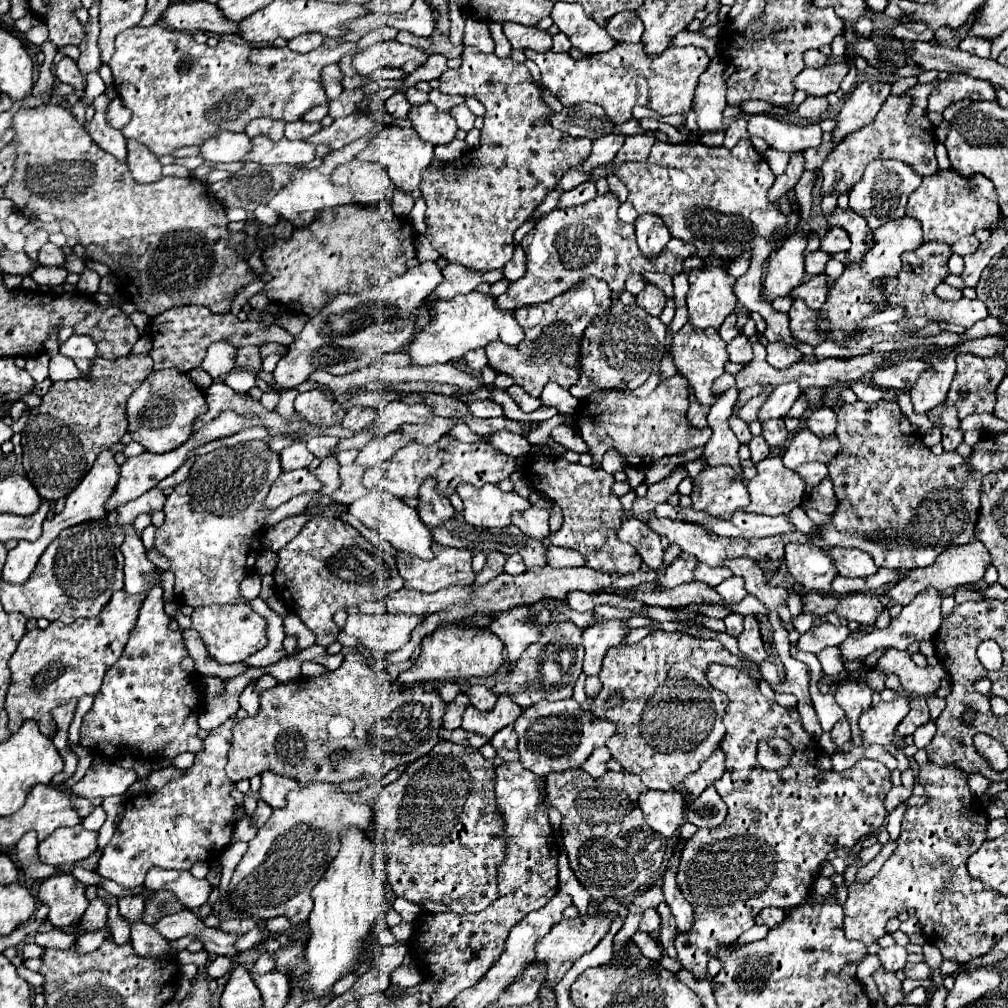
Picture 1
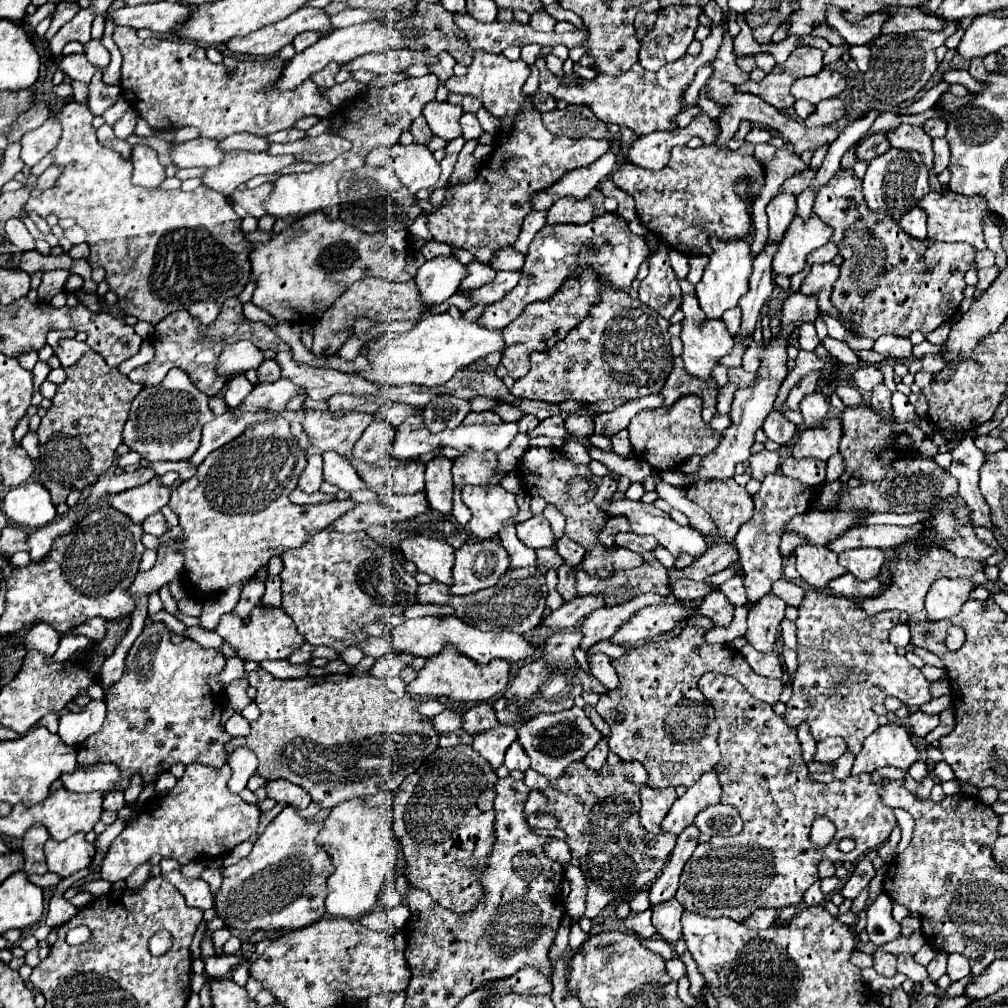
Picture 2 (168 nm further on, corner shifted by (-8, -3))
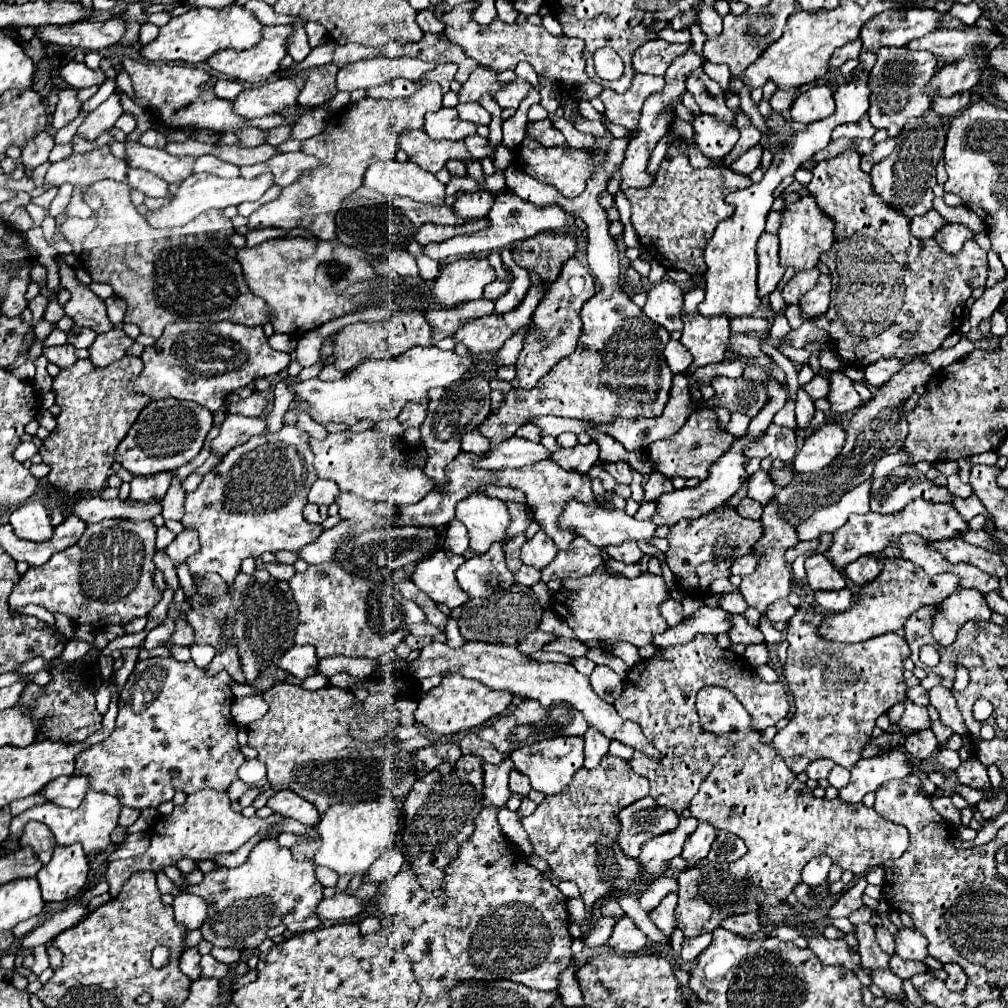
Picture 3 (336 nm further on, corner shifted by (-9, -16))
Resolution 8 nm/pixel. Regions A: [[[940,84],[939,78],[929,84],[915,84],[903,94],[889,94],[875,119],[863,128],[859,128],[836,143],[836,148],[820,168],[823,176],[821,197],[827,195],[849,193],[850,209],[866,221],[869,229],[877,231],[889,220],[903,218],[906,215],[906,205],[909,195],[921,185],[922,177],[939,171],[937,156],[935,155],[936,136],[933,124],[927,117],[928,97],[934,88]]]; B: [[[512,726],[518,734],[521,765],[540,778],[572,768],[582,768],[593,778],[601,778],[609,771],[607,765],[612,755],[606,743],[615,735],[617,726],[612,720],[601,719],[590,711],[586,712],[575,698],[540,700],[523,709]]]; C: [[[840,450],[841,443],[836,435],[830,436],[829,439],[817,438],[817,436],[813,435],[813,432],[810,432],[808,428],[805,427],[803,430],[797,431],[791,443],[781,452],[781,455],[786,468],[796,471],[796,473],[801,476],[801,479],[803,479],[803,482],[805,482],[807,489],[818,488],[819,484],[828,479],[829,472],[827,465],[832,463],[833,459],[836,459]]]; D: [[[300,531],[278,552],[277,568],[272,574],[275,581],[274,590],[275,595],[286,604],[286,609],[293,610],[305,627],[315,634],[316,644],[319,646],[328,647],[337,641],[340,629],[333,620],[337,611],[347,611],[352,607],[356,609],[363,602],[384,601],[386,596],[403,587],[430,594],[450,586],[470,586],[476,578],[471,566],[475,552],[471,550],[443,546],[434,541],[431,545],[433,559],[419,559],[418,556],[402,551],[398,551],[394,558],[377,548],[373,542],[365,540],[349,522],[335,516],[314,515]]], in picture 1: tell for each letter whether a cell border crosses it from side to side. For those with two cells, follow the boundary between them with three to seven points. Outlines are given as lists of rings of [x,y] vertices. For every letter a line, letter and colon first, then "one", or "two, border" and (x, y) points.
A: two, border (921, 177), (897, 159), (877, 158), (864, 170), (862, 176), (849, 192)
B: two, border (605, 746), (599, 746), (585, 760), (581, 767)
C: two, border (826, 465), (822, 462), (807, 462), (803, 463), (796, 471)
D: two, border (394, 558), (395, 567), (404, 586)

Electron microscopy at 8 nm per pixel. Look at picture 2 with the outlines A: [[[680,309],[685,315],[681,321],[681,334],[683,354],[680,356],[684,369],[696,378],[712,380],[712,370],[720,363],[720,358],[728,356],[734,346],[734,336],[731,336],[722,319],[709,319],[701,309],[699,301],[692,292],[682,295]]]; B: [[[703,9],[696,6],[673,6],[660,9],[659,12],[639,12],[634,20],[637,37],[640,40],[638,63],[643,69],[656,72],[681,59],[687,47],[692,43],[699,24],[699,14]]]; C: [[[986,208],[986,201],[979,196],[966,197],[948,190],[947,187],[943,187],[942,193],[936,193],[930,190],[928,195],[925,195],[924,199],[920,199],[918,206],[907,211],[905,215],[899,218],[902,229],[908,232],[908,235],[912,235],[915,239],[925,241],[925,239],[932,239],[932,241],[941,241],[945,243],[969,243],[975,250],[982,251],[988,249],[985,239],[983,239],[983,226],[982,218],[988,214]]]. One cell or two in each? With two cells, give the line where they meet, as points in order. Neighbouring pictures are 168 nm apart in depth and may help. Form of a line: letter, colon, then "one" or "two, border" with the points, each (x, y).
A: one
B: two, border (657, 12), (653, 25), (639, 39)
C: two, border (917, 206), (925, 213), (927, 218), (927, 237)

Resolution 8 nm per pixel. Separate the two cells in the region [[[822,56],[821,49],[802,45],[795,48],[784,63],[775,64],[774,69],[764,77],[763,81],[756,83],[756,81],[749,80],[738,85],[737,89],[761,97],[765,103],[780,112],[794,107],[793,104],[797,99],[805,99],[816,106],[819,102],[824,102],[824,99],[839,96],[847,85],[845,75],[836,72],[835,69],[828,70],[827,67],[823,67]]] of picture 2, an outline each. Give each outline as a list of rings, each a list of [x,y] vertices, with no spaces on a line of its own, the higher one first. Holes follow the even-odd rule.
[[[802,45],[795,48],[784,63],[775,64],[763,81],[749,80],[737,89],[761,97],[765,103],[784,112],[789,107],[794,107],[796,99],[791,95],[791,86],[796,79],[817,75],[823,68],[823,52],[821,49]]]
[[[823,67],[820,73],[796,79],[791,86],[791,95],[794,99],[805,99],[815,106],[824,99],[837,97],[845,90],[846,76],[834,70]]]

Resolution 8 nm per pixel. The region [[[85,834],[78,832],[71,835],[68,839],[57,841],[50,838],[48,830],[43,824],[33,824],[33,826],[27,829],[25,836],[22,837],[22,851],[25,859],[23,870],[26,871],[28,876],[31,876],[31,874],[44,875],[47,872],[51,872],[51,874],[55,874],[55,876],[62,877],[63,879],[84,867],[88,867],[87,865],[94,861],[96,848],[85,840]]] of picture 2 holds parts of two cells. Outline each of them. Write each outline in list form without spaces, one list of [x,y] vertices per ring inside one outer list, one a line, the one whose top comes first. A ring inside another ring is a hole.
[[[36,823],[27,829],[25,836],[22,837],[22,851],[25,863],[23,870],[28,876],[31,874],[47,874],[47,864],[44,857],[44,844],[49,840],[48,830],[43,824]]]
[[[78,832],[68,839],[57,841],[49,838],[44,844],[44,857],[48,872],[67,878],[94,861],[96,848],[89,843],[86,833]]]

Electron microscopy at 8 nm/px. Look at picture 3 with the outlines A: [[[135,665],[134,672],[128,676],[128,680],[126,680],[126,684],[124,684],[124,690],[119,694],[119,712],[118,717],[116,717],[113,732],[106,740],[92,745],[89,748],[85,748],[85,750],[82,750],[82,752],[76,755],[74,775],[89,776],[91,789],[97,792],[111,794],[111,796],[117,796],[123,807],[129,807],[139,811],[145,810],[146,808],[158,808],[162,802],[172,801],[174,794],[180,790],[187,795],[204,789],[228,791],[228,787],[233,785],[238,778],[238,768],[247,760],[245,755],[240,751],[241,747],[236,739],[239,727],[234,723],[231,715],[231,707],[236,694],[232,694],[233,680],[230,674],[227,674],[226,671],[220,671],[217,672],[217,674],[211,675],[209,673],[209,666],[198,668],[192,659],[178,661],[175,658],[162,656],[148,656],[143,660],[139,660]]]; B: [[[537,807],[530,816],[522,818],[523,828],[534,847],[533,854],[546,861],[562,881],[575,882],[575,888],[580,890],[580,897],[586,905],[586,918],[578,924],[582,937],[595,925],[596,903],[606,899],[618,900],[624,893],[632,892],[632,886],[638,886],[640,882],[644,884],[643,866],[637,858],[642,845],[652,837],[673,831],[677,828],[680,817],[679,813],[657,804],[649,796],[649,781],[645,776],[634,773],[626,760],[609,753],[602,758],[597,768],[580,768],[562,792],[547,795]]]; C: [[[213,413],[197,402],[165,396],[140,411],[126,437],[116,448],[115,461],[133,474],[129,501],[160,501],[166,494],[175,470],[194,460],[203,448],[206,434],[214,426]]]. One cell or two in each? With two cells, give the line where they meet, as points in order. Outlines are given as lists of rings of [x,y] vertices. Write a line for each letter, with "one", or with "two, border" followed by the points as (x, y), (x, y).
A: one
B: two, border (648, 795), (626, 805), (616, 816), (618, 819), (617, 844), (631, 858), (636, 858)
C: two, border (172, 473), (162, 471), (133, 477)

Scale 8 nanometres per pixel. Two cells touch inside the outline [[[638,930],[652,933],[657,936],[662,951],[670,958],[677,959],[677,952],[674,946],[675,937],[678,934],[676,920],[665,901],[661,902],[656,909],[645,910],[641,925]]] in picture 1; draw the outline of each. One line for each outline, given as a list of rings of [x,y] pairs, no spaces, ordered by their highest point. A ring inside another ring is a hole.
[[[665,901],[661,902],[656,910],[660,912],[662,920],[661,929],[656,932],[658,943],[660,943],[664,954],[667,954],[670,958],[677,959],[677,952],[674,946],[675,937],[678,934],[676,920]]]
[[[648,908],[644,912],[643,919],[641,920],[641,925],[638,930],[655,934],[659,929],[661,929],[661,921],[660,912],[657,912],[656,909]]]

